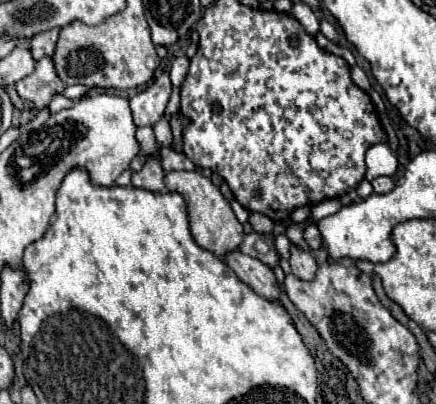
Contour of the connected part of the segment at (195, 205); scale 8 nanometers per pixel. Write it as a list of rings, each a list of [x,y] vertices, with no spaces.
[[[171,170],[165,174],[165,186],[171,192],[179,192],[185,202],[187,202],[187,212],[189,212],[189,224],[191,224],[191,234],[195,238],[195,242],[201,248],[207,248],[209,252],[213,252],[217,258],[227,256],[229,252],[239,250],[241,240],[245,236],[241,222],[235,218],[229,202],[223,198],[221,190],[209,180],[205,178],[201,172],[177,172]]]

